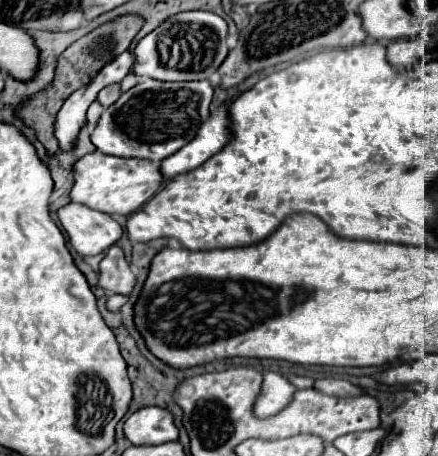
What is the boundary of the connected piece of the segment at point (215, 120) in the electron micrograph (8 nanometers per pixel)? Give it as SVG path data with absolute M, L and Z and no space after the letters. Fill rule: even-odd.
M223 104L215 114L209 116L203 128L199 128L195 140L191 140L179 152L169 156L169 160L161 162L161 172L165 176L165 182L175 178L177 174L201 166L207 158L219 152L227 140L229 140L229 114L227 114L227 104Z

